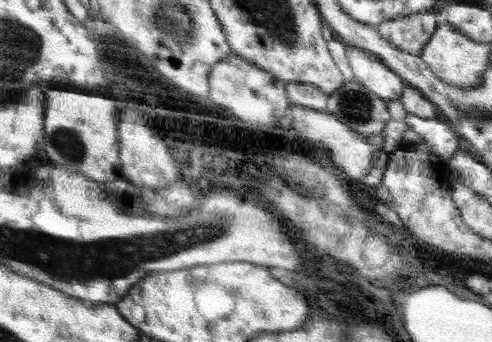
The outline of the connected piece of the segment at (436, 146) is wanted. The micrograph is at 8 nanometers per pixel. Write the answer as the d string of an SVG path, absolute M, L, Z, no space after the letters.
M408 113L404 122L408 129L414 130L421 140L428 145L430 152L439 156L444 162L458 150L458 136L452 128L439 119L426 119Z

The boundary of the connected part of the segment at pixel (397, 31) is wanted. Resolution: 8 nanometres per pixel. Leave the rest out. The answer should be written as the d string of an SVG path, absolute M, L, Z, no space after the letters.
M431 11L397 17L374 26L384 40L391 42L404 52L420 56L422 48L434 34L440 16Z

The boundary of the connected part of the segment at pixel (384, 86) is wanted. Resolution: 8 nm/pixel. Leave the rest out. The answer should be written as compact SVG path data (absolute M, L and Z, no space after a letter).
M347 45L346 54L353 78L376 96L396 100L408 87L400 76L368 51Z

